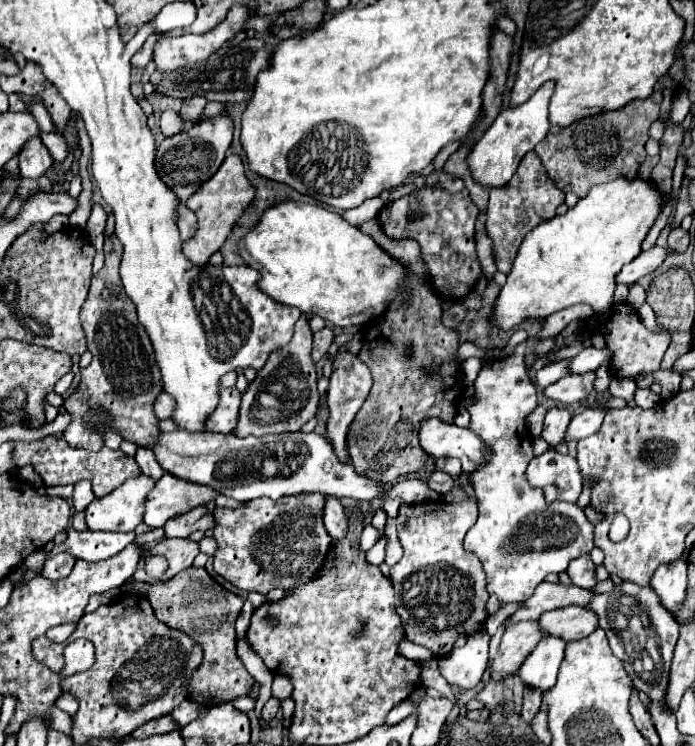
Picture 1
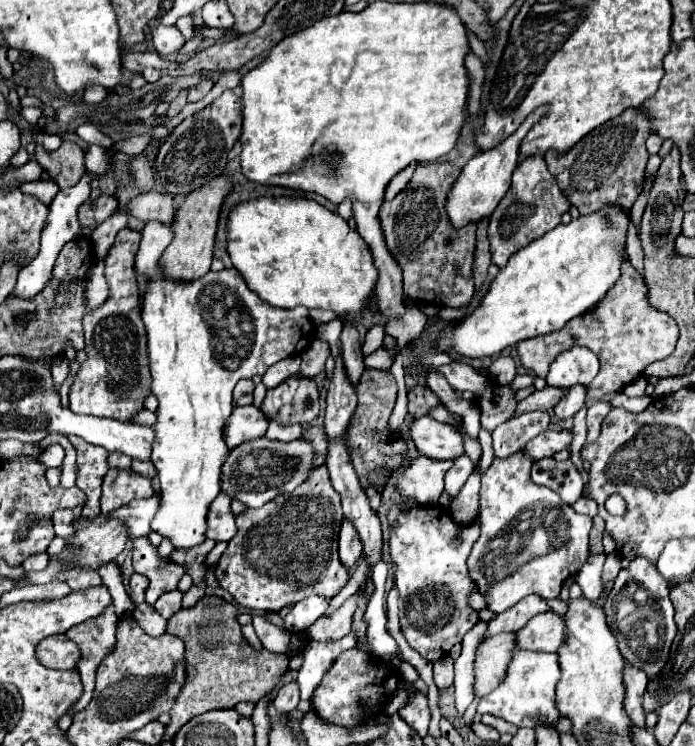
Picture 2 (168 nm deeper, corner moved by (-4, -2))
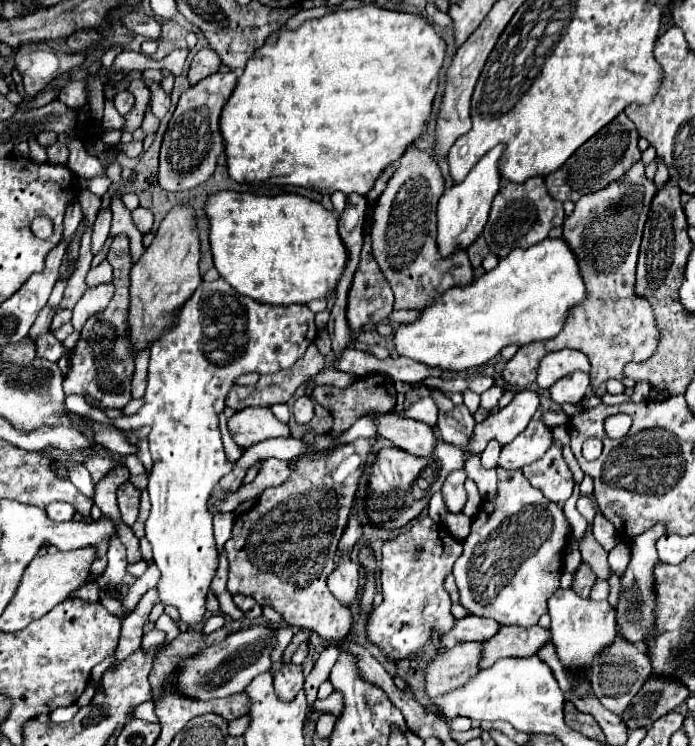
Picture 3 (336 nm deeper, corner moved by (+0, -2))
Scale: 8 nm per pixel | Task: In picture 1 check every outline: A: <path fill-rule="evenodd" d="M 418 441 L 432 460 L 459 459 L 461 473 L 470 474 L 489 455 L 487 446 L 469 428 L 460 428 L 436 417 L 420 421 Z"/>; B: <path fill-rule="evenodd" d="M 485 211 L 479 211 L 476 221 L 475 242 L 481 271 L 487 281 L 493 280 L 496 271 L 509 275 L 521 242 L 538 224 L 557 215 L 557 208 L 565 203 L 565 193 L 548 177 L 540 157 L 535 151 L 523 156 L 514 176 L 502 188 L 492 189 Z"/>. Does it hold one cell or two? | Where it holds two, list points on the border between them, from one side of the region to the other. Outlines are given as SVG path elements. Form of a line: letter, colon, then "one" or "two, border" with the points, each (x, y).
A: one
B: two, border (485, 211), (484, 229), (491, 240), (491, 254), (494, 260), (494, 267), (497, 270)

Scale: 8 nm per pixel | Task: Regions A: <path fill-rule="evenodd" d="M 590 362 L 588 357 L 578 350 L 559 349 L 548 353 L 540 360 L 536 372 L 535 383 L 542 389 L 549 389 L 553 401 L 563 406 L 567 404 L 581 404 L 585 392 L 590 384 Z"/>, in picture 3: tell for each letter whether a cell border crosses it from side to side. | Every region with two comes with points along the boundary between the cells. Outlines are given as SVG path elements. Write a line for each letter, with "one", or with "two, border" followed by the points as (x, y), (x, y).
A: two, border (588, 372), (581, 370), (573, 371), (560, 377), (548, 388)

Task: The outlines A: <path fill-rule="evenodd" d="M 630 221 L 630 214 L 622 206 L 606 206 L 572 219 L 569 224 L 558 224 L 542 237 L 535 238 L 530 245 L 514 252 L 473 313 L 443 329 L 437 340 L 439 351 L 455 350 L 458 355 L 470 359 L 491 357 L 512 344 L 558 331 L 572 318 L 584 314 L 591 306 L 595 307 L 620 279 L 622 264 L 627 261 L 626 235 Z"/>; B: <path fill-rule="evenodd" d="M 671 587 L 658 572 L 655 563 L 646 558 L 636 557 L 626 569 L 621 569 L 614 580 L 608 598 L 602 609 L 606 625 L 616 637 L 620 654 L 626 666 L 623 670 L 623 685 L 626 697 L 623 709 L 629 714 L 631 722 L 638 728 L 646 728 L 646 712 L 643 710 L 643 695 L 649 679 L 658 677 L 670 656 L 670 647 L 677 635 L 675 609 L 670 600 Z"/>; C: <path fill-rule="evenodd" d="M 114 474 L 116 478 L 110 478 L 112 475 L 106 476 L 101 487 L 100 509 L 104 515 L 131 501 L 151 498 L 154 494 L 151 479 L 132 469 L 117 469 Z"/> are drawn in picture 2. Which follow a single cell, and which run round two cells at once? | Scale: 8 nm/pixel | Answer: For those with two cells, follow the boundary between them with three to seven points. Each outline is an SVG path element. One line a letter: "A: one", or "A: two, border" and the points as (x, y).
A: one
B: two, border (626, 663), (638, 667), (649, 678)
C: one

